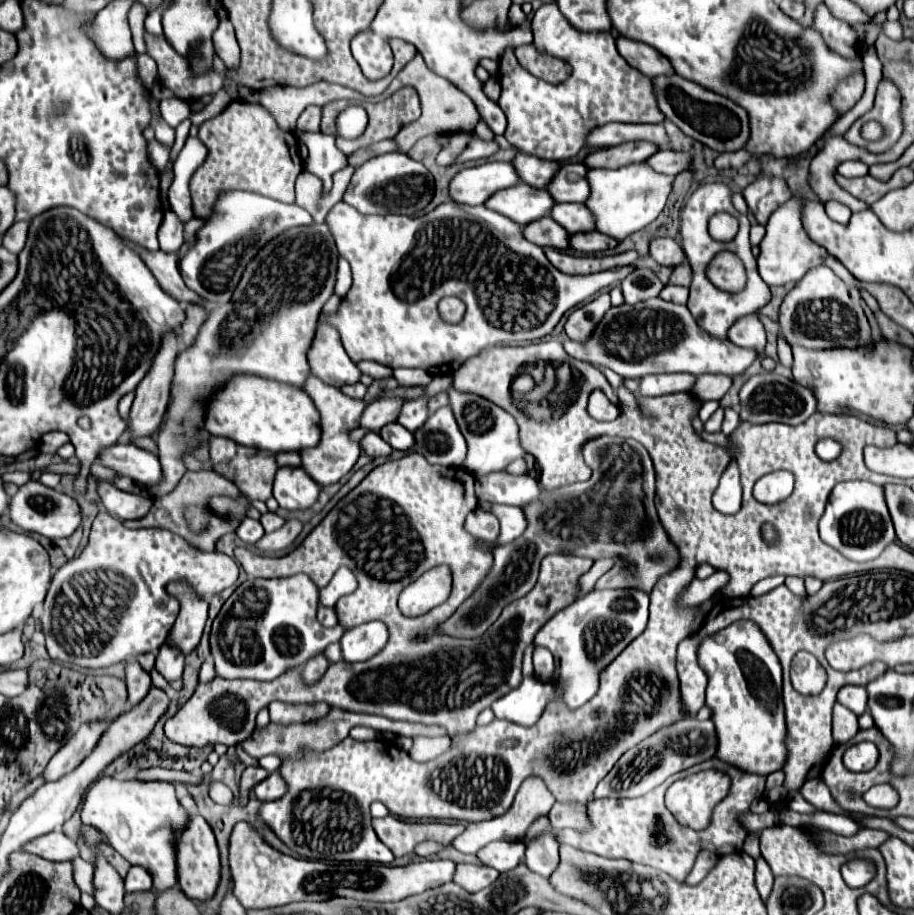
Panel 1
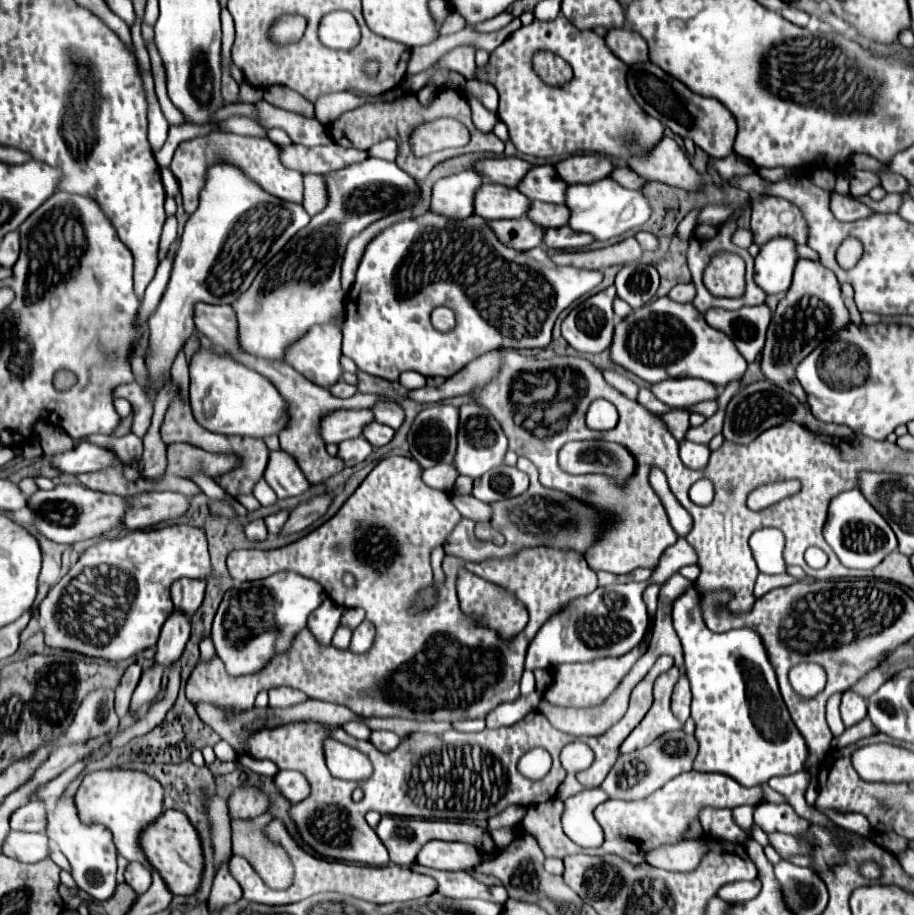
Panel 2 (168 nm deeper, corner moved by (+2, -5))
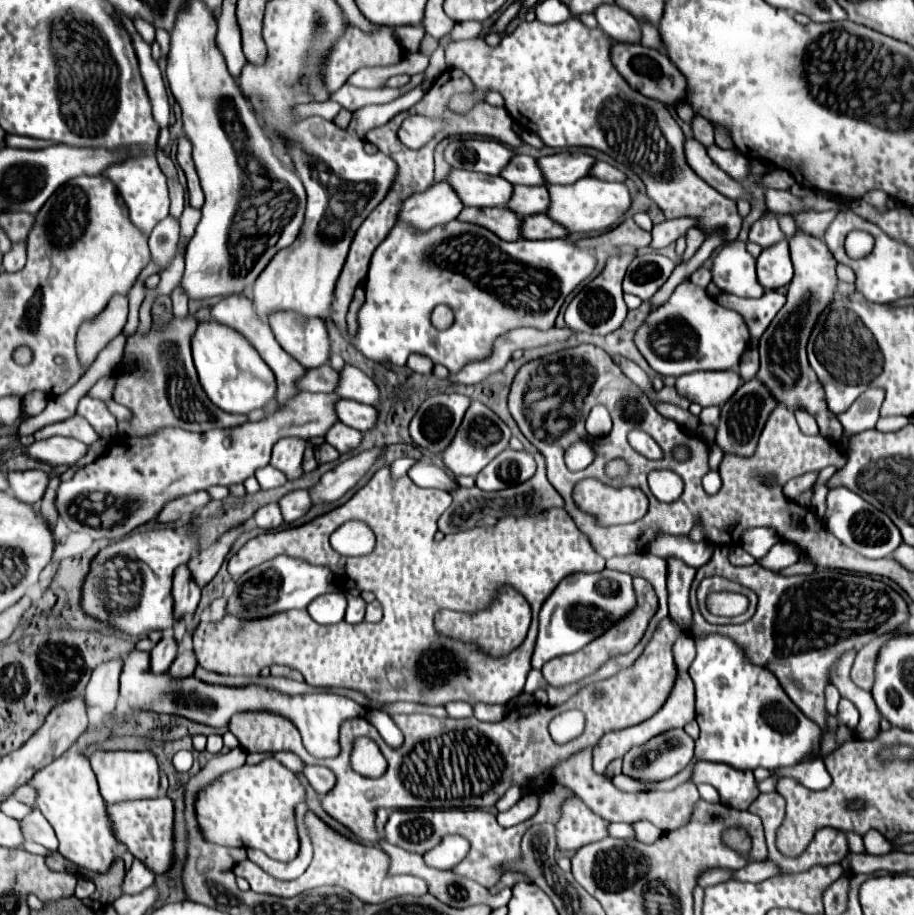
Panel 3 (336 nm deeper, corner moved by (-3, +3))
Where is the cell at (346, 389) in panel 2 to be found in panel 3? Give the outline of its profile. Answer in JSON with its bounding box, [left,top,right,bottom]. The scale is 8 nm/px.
[299,365,339,393]

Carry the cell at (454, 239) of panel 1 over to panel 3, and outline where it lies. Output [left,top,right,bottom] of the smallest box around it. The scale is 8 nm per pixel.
[353,219,595,375]

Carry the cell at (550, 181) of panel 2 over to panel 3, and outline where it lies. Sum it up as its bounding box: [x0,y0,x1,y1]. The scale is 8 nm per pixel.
[501,155,547,185]

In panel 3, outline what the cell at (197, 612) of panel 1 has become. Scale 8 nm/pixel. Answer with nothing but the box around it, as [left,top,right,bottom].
[187,525,243,587]

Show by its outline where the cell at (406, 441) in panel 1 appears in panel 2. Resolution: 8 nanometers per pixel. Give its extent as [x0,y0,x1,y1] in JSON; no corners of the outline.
[362,423,394,447]

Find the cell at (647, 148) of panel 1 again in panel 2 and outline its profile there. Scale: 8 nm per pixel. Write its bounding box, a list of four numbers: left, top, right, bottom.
[554,155,612,185]

